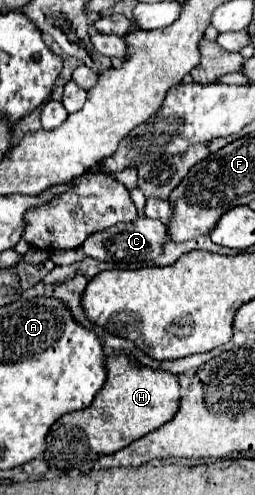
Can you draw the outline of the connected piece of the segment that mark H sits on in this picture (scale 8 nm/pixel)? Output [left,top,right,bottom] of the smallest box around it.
[43,355,179,473]

